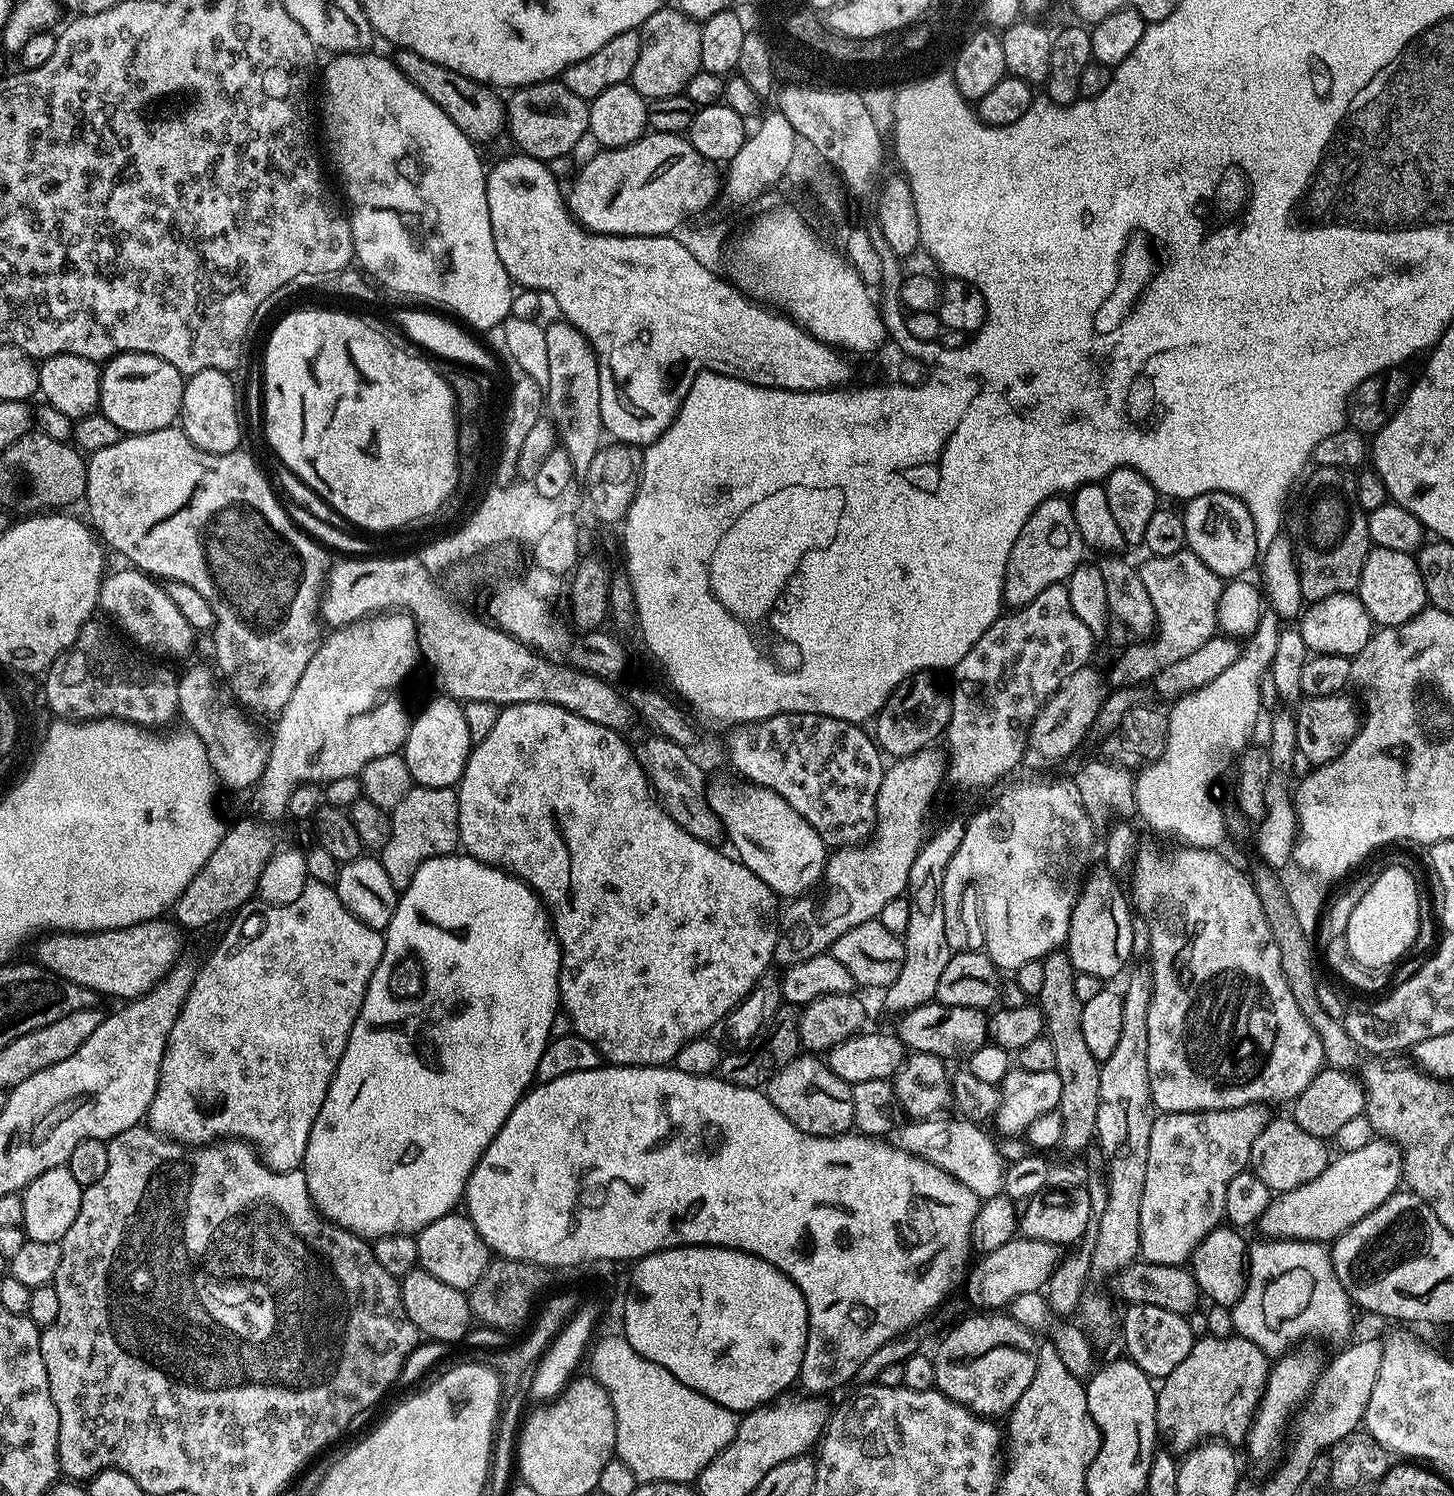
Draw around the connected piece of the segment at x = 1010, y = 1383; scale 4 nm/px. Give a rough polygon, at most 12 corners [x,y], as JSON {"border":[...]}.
{"border":[[1011,1315],[968,1316],[931,1357],[934,1388],[1004,1418],[1038,1340]]}

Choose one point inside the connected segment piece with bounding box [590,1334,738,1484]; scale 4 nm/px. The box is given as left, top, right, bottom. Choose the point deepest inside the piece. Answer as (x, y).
(664, 1431)

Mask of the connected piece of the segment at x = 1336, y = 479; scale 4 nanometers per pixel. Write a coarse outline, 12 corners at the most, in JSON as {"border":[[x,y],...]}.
{"border":[[1313,467],[1286,516],[1303,599],[1355,593],[1356,476]]}

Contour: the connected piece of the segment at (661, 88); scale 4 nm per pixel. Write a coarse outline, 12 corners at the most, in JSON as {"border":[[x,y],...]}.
{"border":[[659,8],[639,29],[630,81],[679,96],[701,71],[700,24]]}

